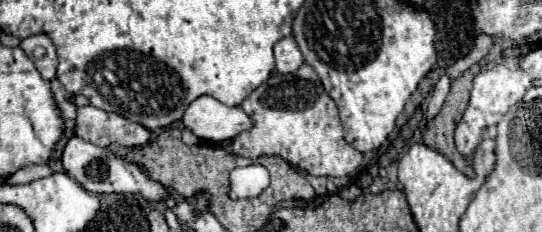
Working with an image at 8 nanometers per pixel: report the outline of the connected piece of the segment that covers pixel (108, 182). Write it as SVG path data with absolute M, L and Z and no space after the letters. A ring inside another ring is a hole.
M72 137L68 141L68 145L62 153L62 165L64 165L66 173L72 179L76 179L88 193L98 193L98 195L100 193L140 193L148 201L158 201L158 199L166 197L166 193L168 193L160 183L146 179L136 163L122 159L120 155L112 153L110 149L102 149L98 145L82 141L80 137Z

